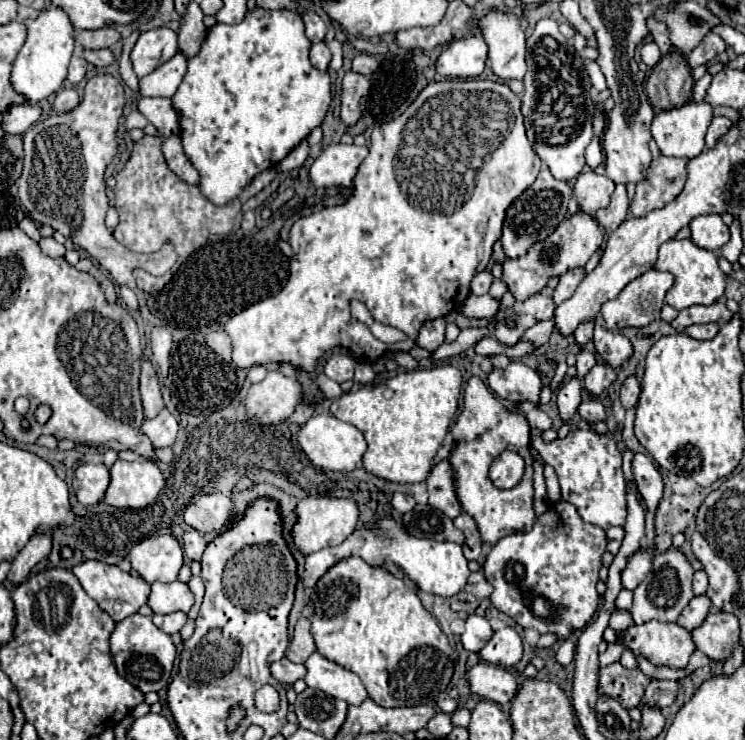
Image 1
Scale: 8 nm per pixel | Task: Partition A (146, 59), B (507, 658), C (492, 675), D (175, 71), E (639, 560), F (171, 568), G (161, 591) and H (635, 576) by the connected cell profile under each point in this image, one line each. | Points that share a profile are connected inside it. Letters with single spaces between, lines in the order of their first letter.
A
B
C
D
E H
F
G

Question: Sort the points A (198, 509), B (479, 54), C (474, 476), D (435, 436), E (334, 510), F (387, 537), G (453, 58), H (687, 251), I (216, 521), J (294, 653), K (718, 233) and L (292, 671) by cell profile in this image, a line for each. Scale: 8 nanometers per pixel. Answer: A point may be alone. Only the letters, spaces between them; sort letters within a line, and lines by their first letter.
A I
B G
C
D
E
F
H
J
K
L

